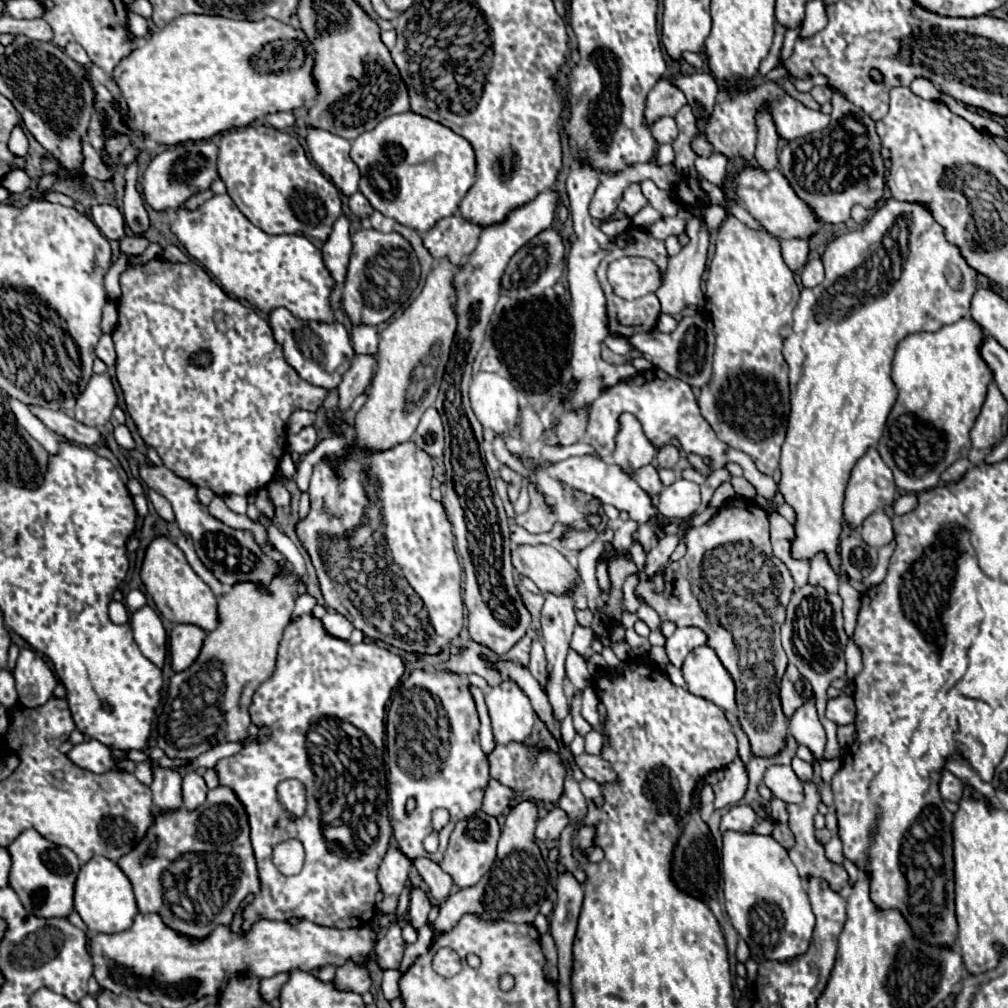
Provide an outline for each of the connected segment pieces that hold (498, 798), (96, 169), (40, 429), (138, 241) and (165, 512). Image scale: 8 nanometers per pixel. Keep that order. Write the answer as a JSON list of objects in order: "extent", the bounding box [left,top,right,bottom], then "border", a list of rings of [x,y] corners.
[{"extent":[482,779,514,817],"border":[[[492,779],[486,787],[486,793],[484,793],[482,811],[492,817],[498,817],[510,805],[510,799],[514,799],[514,791]]]},{"extent":[82,143,114,181],"border":[[[84,143],[82,145],[82,153],[84,153],[84,163],[82,163],[82,171],[88,177],[94,177],[98,181],[110,181],[114,177],[110,167],[104,167],[104,163],[100,163],[100,153],[90,145]]]},{"extent":[8,397,60,455],"border":[[[12,397],[8,399],[8,403],[10,403],[10,407],[12,407],[14,415],[16,415],[16,421],[18,421],[50,455],[58,455],[58,447],[60,447],[60,445],[58,445],[58,441],[56,441],[56,435],[54,435],[52,431],[48,431],[48,429],[44,427],[44,423],[40,423],[40,419],[36,419],[36,415],[32,415],[24,403],[20,403],[20,401],[12,399]]]},{"extent":[120,235,150,255],"border":[[[132,235],[132,237],[124,237],[120,241],[120,251],[126,253],[126,255],[140,255],[148,249],[150,241],[146,237],[140,237],[140,235]]]},{"extent":[150,491,174,521],"border":[[[150,491],[150,501],[152,501],[152,505],[154,505],[154,509],[156,509],[156,513],[164,519],[164,521],[174,521],[174,511],[172,511],[172,505],[162,497],[162,495],[158,495],[156,491]]]}]

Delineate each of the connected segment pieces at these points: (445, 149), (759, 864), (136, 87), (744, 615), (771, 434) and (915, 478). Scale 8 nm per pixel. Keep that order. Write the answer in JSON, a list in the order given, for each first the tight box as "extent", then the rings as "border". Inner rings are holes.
[{"extent":[350,111,476,233],"border":[[[414,111],[390,115],[372,131],[358,135],[350,157],[362,175],[360,193],[372,207],[420,233],[430,231],[436,221],[454,215],[476,177],[472,145],[442,123]]]},{"extent":[721,831,814,963],"border":[[[726,831],[721,852],[725,909],[740,937],[748,943],[752,957],[762,963],[766,959],[786,961],[804,953],[812,937],[814,913],[788,851],[772,835]]]},{"extent":[112,15,316,145],"border":[[[180,15],[168,27],[152,33],[142,45],[124,57],[112,79],[126,103],[122,123],[140,131],[146,139],[162,145],[178,145],[186,141],[210,139],[216,133],[232,127],[246,127],[248,123],[276,111],[292,111],[316,97],[316,83],[312,79],[314,49],[304,31],[292,29],[272,17],[262,21],[234,21],[216,15]]]},{"extent":[634,499,794,757],"border":[[[732,499],[718,511],[718,515],[712,521],[708,521],[702,527],[692,527],[686,533],[686,555],[680,561],[668,563],[666,571],[662,573],[662,579],[664,587],[668,587],[670,593],[656,593],[652,579],[644,571],[638,571],[638,585],[634,589],[634,595],[642,599],[648,607],[652,607],[660,615],[660,621],[674,621],[676,627],[700,627],[708,635],[706,645],[716,651],[720,663],[736,683],[736,705],[738,705],[736,715],[750,741],[752,755],[756,757],[778,755],[786,745],[786,733],[788,733],[788,719],[782,713],[778,699],[780,679],[788,665],[786,653],[780,643],[780,627],[784,623],[786,607],[794,591],[794,581],[786,565],[772,553],[766,511],[760,509],[752,499]],[[726,545],[734,545],[734,551],[728,551],[728,561],[716,559],[716,549]],[[742,659],[750,663],[740,665]]]},{"extent":[698,217,800,475],"border":[[[728,217],[718,229],[716,253],[710,261],[706,279],[706,313],[710,313],[714,323],[716,351],[712,377],[708,385],[702,387],[698,405],[702,417],[716,431],[718,439],[750,455],[764,475],[774,475],[778,469],[780,447],[786,435],[790,391],[788,365],[782,357],[782,343],[792,333],[792,311],[796,307],[798,295],[800,289],[794,281],[794,273],[784,263],[776,237],[766,231],[754,231],[740,223],[736,217]]]},{"extent":[876,319,992,493],"border":[[[960,319],[942,327],[936,333],[912,333],[900,341],[892,361],[892,381],[898,389],[898,399],[888,415],[886,431],[876,449],[884,463],[892,469],[894,481],[900,489],[920,493],[940,483],[940,475],[960,457],[970,451],[970,429],[986,399],[986,387],[992,381],[992,371],[980,357],[982,331],[972,319]]]}]

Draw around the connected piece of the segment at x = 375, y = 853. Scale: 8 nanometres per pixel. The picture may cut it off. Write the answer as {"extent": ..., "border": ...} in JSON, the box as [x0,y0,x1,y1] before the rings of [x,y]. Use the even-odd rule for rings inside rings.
{"extent":[214,613,404,931],"border":[[[310,613],[286,627],[276,657],[276,669],[256,689],[250,707],[252,723],[258,727],[268,725],[272,737],[266,743],[242,747],[240,753],[220,759],[214,767],[220,785],[230,787],[246,809],[250,839],[260,879],[264,881],[258,901],[242,909],[242,931],[248,931],[248,927],[260,919],[288,921],[296,917],[336,929],[362,927],[372,921],[376,913],[374,897],[380,891],[376,873],[392,839],[392,825],[386,809],[386,775],[370,773],[368,769],[352,773],[350,767],[376,767],[376,771],[384,767],[382,741],[386,701],[402,673],[404,663],[398,655],[372,641],[350,645],[348,641],[334,639]],[[344,723],[352,723],[362,735],[348,735],[346,729],[342,729]],[[362,737],[374,745],[376,751],[364,751]],[[294,777],[306,785],[306,813],[292,821],[290,813],[278,801],[276,785]],[[344,823],[354,833],[354,839],[324,839],[324,829]],[[292,837],[306,849],[306,867],[300,875],[286,877],[272,865],[272,849],[276,843]]]}

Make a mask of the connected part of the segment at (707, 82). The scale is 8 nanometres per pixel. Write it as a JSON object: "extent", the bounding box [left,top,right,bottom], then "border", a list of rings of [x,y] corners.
{"extent":[672,73,718,119],"border":[[[710,73],[680,75],[672,79],[672,85],[686,95],[688,105],[694,109],[694,115],[706,119],[712,113],[718,95],[718,83]]]}

